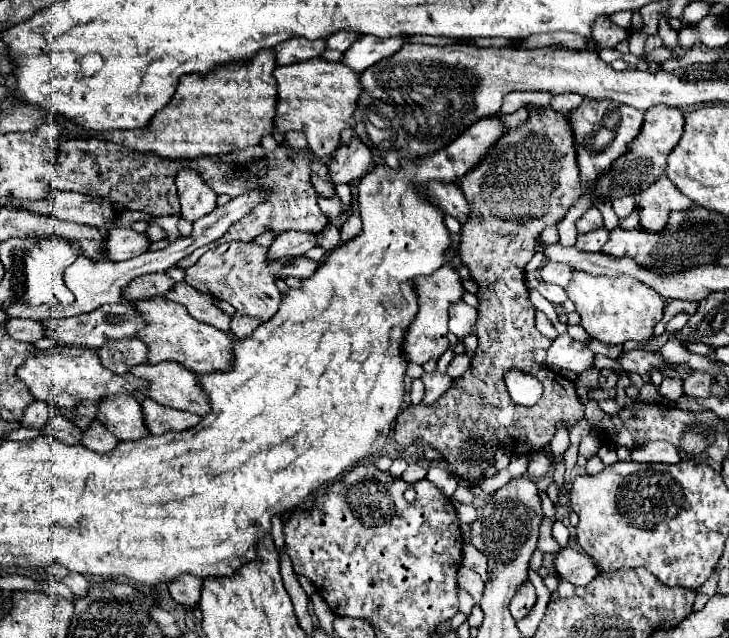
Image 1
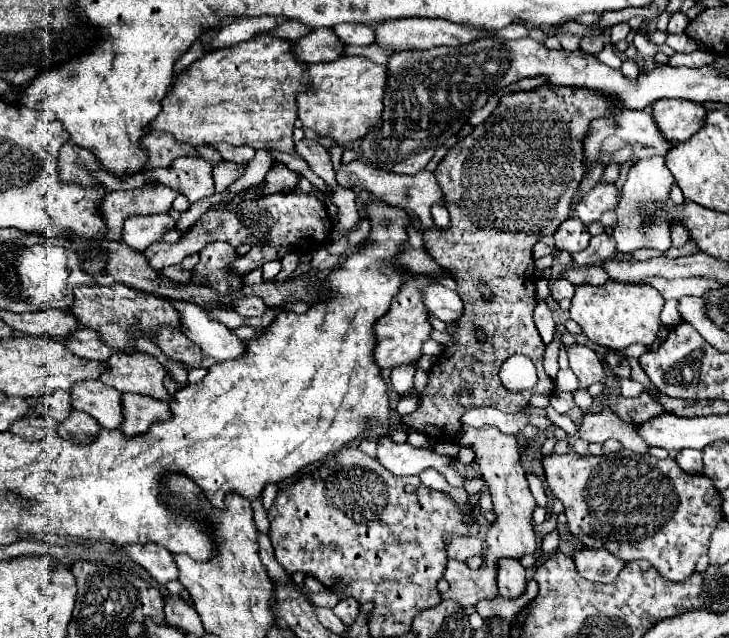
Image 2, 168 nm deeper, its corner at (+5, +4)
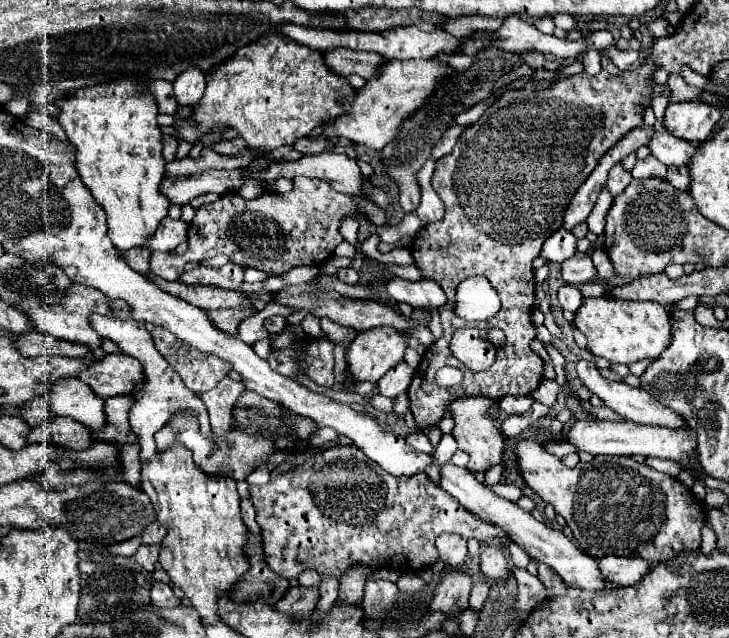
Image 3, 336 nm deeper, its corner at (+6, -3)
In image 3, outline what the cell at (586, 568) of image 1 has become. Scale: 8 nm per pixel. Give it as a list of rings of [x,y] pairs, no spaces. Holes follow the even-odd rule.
[[[605,556],[599,560],[601,574],[621,586],[639,584],[639,580],[651,572],[651,564],[637,560],[637,556]]]

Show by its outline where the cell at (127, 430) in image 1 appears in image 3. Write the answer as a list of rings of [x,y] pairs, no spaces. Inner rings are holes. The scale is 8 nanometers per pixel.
[[[61,378],[53,382],[47,396],[55,416],[69,416],[85,424],[89,430],[101,430],[105,426],[103,400],[79,378]]]

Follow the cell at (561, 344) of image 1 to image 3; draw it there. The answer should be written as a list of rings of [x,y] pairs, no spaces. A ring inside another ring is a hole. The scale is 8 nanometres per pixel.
[[[579,360],[577,366],[575,366],[575,370],[577,370],[577,376],[583,380],[583,384],[585,384],[593,394],[597,394],[597,396],[605,402],[605,406],[609,406],[611,410],[615,410],[617,414],[621,414],[625,420],[633,420],[635,424],[645,424],[645,426],[673,428],[673,430],[677,430],[677,428],[689,428],[689,424],[685,424],[685,420],[683,420],[681,416],[677,416],[671,408],[667,408],[667,406],[663,406],[661,402],[657,402],[657,400],[655,400],[653,396],[649,396],[643,388],[631,388],[631,386],[627,386],[627,384],[623,384],[623,382],[605,380],[605,378],[599,374],[599,370],[597,370],[597,366],[595,366],[593,362],[589,362],[589,360]]]

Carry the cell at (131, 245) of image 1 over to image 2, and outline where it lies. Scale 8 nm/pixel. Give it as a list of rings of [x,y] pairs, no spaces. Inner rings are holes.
[[[148,215],[148,217],[128,217],[124,221],[124,243],[132,249],[144,251],[154,241],[160,241],[162,235],[174,229],[176,221],[168,215]]]

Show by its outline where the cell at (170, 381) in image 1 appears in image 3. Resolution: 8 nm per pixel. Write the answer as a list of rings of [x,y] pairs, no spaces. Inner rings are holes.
[[[123,352],[107,354],[103,360],[91,362],[77,374],[99,398],[129,394],[133,384],[141,380],[141,364]]]

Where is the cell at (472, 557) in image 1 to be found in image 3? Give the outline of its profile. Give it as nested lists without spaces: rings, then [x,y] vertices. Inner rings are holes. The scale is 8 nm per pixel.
[[[441,534],[437,538],[437,550],[447,566],[461,566],[467,558],[467,542],[457,534]]]

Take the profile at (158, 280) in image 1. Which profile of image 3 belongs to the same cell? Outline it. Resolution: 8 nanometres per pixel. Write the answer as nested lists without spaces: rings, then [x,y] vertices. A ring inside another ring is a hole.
[[[233,262],[221,268],[209,268],[201,264],[199,268],[183,272],[179,280],[183,284],[209,284],[209,286],[217,286],[225,290],[239,290],[243,284],[243,274],[245,274],[245,268]]]

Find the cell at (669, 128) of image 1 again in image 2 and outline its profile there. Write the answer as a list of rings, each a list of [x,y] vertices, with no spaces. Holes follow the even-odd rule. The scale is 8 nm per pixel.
[[[662,99],[654,101],[652,117],[660,127],[660,133],[670,143],[680,143],[690,139],[704,123],[706,109],[694,101],[684,99]]]

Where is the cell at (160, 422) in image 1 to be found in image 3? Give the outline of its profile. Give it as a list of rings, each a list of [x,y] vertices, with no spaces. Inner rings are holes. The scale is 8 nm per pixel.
[[[127,394],[121,396],[113,396],[105,400],[105,428],[103,432],[93,432],[93,440],[111,440],[111,442],[121,442],[127,444],[127,434],[129,434],[129,422],[127,422],[127,414],[129,414],[129,406],[133,404],[133,400]]]

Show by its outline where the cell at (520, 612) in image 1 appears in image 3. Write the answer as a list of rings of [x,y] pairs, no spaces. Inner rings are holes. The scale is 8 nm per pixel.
[[[487,546],[483,548],[481,552],[481,572],[493,580],[501,580],[501,578],[507,578],[507,562],[505,562],[505,556],[499,548],[495,546]]]

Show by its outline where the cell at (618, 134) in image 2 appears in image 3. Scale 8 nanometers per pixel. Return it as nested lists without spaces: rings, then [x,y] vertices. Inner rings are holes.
[[[657,132],[653,140],[647,144],[651,148],[651,154],[661,160],[663,164],[671,166],[687,166],[697,152],[699,144],[689,144],[687,140],[681,140],[673,136],[671,132]]]

